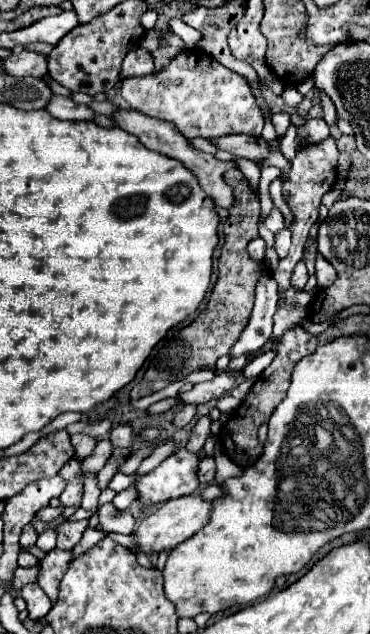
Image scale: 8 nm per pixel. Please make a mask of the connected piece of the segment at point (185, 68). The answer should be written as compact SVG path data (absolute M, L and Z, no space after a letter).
M198 48L178 54L160 72L124 78L120 92L132 108L176 124L186 138L218 138L228 134L260 136L264 128L264 118L248 80Z

